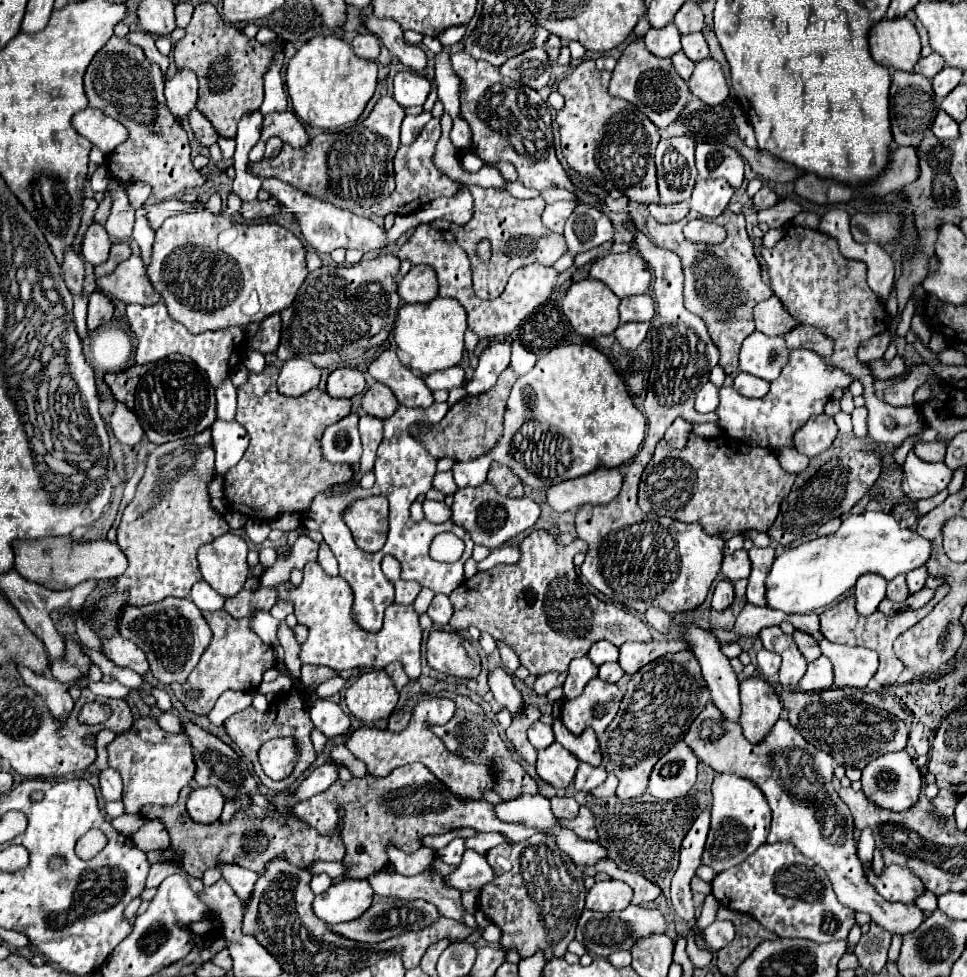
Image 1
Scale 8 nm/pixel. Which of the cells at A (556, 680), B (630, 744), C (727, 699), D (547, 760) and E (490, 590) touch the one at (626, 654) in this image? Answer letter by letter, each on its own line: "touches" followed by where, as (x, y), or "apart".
A: apart
B: touches (658, 658)
C: touches (684, 643)
D: apart
E: touches (634, 642)

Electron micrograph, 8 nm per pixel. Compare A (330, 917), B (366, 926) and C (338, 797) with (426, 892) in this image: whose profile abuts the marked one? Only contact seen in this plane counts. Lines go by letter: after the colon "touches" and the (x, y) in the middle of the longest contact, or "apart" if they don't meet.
A: touches (372, 887)
B: touches (414, 899)
C: touches (377, 873)

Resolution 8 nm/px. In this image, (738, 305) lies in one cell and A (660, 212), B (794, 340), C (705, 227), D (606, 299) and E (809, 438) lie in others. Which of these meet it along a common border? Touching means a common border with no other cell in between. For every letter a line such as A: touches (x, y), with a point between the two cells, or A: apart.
A: touches (664, 223)
B: apart
C: touches (702, 242)
D: apart
E: apart

